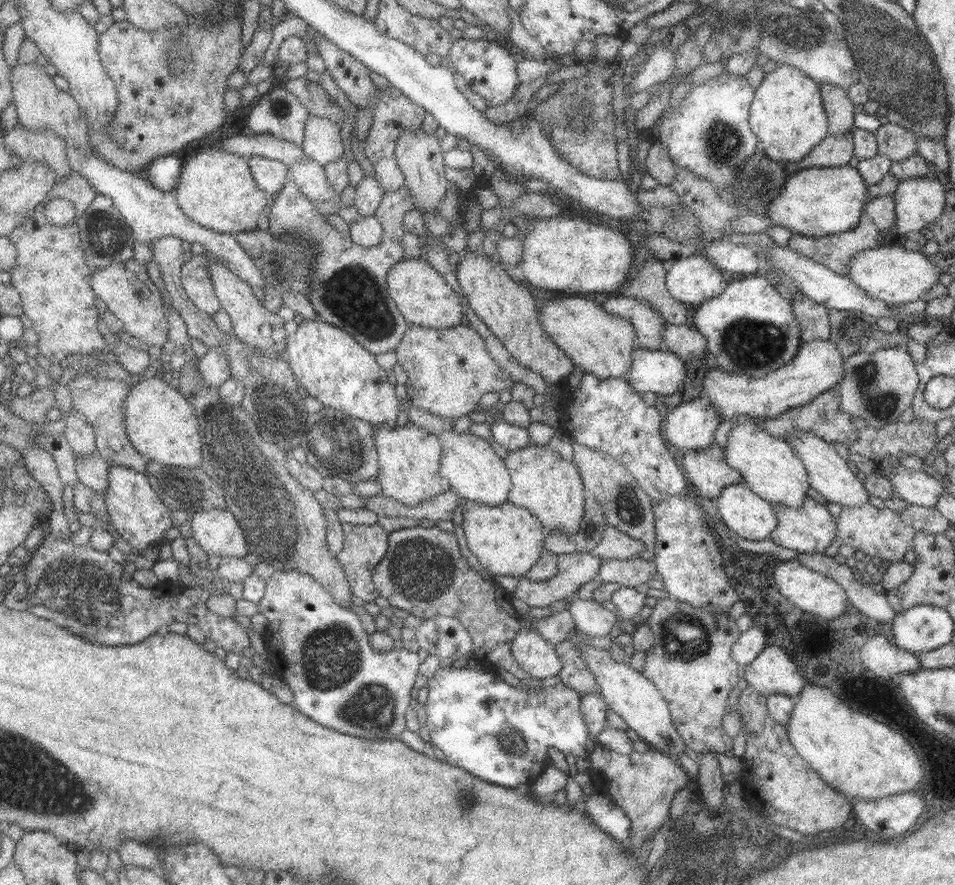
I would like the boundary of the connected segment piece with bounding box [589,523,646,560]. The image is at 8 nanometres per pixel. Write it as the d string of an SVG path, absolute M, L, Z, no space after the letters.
M606 523L600 542L589 552L601 559L630 560L646 549L645 542L631 537L621 529Z

